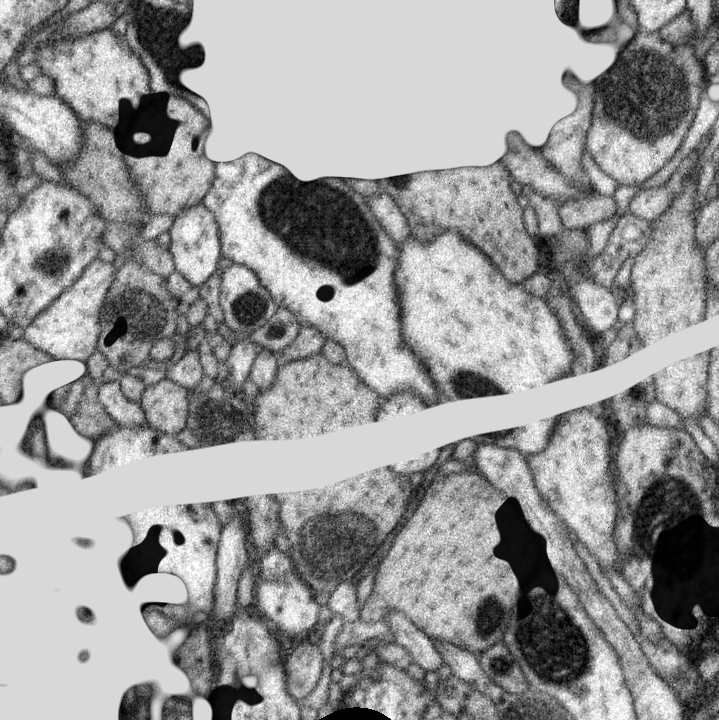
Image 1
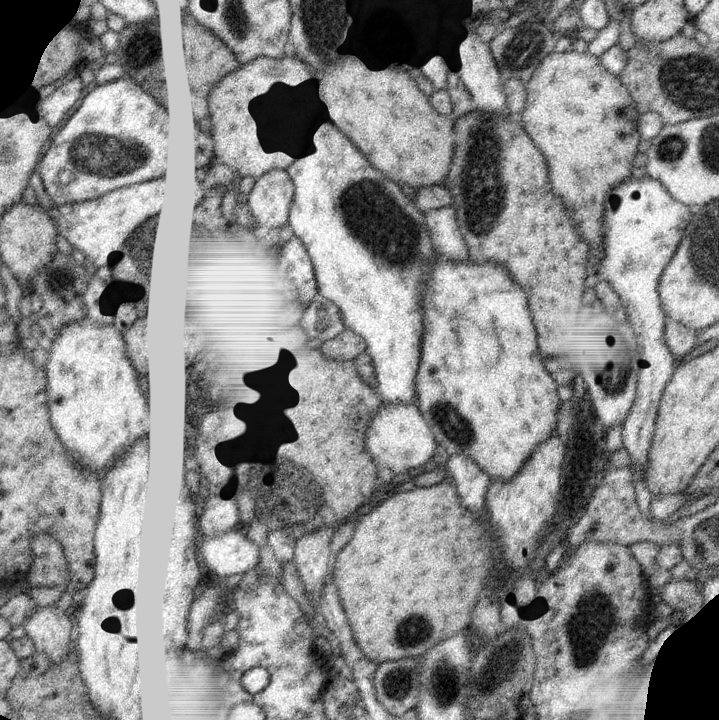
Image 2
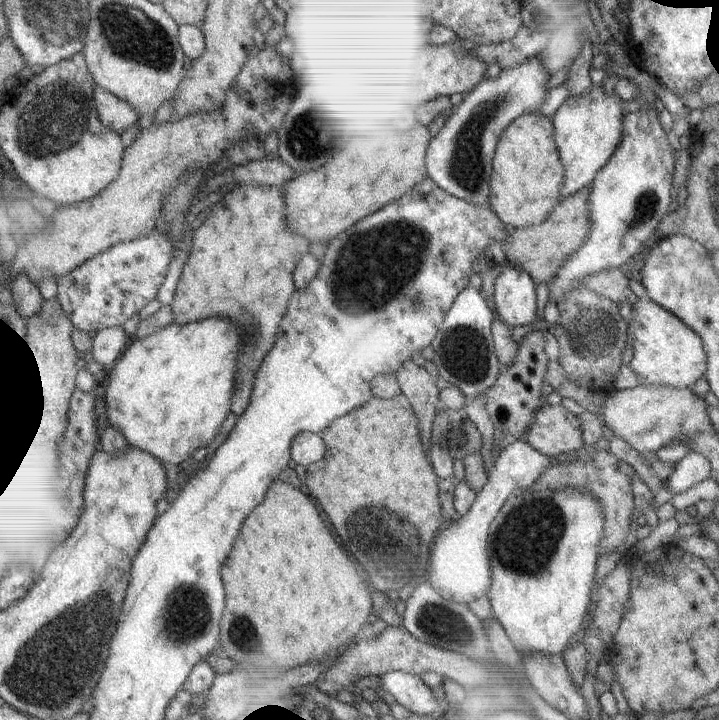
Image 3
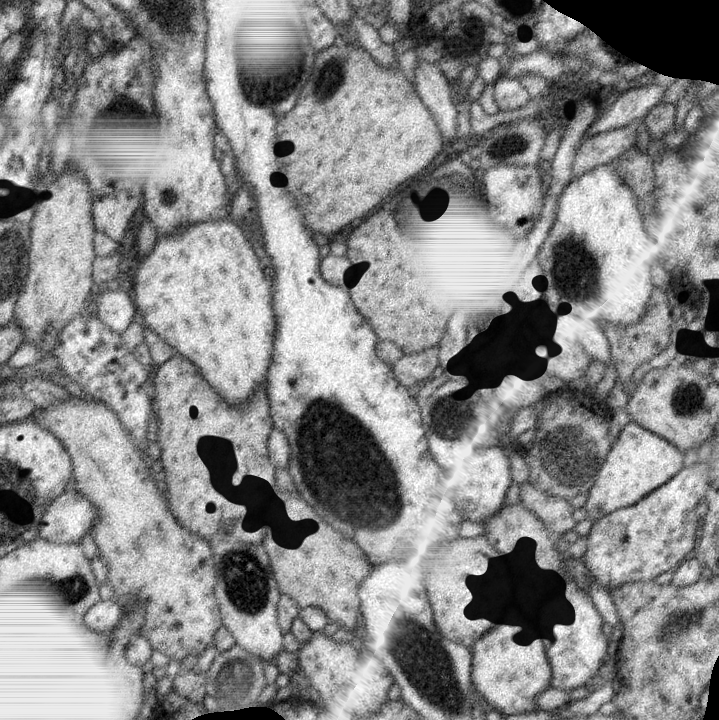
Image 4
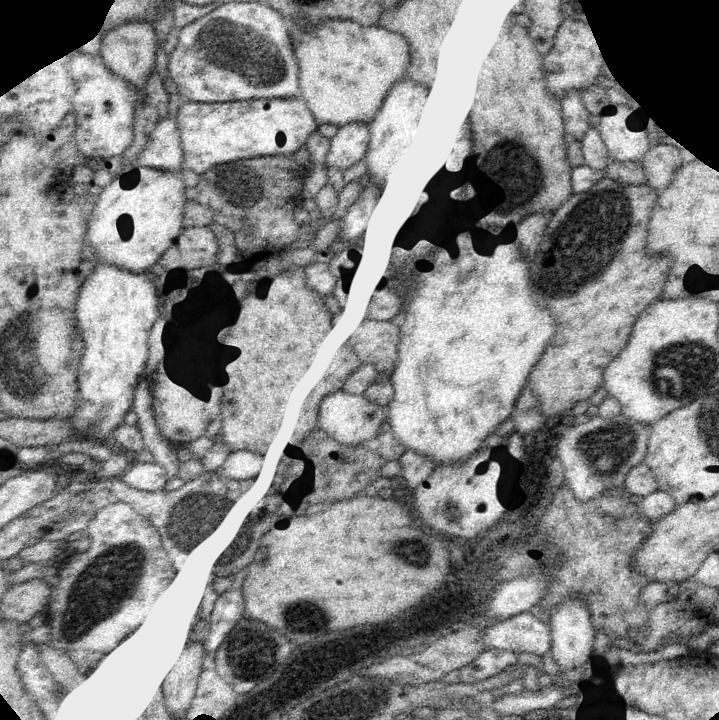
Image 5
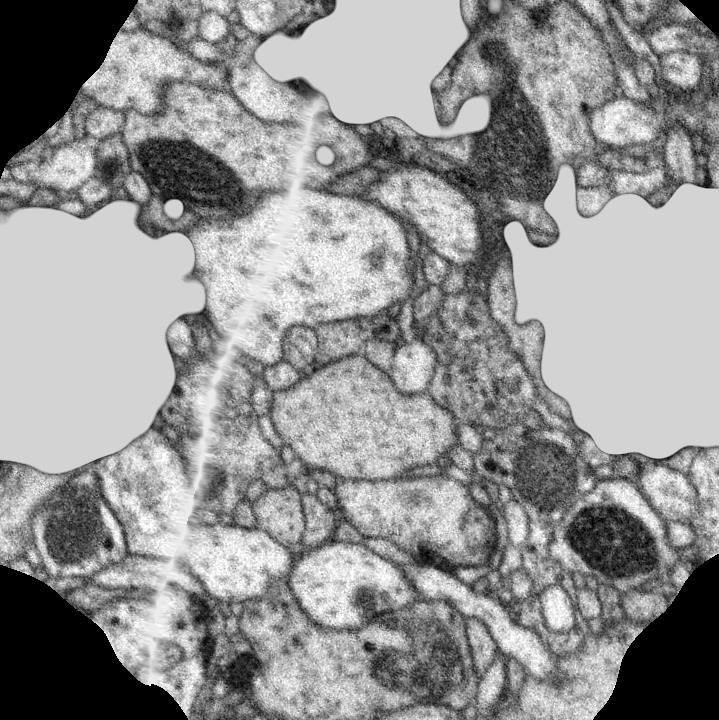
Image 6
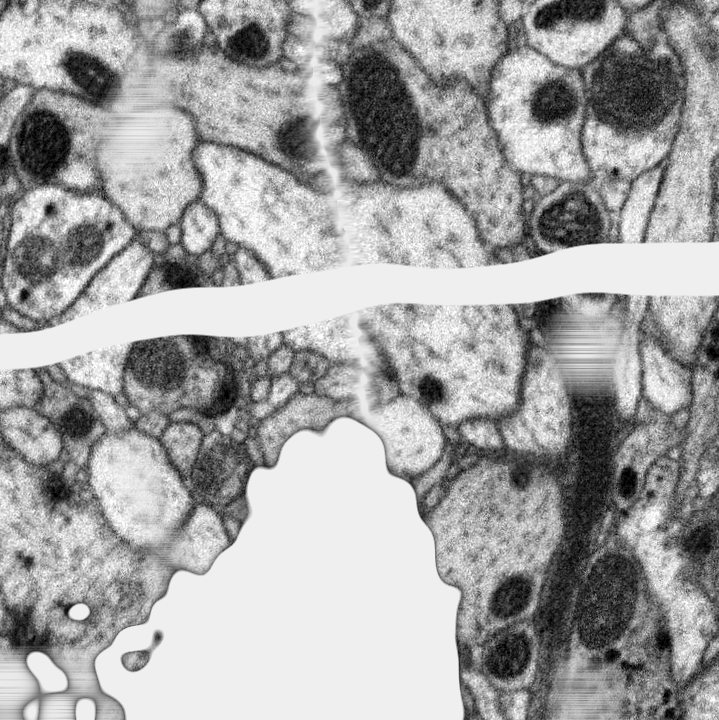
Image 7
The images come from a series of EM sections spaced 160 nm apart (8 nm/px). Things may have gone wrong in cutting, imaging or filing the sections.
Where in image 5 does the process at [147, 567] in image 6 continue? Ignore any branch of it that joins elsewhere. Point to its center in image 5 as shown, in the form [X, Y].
[162, 151]

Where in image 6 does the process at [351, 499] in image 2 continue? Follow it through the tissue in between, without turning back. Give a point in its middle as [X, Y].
[348, 418]

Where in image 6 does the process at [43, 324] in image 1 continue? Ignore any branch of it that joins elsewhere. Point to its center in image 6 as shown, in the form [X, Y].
[141, 480]

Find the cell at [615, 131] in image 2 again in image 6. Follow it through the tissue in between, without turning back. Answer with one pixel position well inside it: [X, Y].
[120, 70]

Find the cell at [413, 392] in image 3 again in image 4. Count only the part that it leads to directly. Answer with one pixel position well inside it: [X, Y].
[411, 370]

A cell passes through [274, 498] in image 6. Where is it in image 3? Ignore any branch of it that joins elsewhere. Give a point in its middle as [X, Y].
[555, 430]

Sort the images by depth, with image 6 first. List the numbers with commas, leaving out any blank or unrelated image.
6, 5, 7, 2, 1, 4, 3

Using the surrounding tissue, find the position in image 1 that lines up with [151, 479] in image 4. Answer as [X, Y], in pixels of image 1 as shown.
[512, 170]

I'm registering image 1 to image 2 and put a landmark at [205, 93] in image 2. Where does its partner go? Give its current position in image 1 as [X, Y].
[96, 166]

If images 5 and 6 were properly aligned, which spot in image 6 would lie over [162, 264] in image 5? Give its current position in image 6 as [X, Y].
[300, 543]

